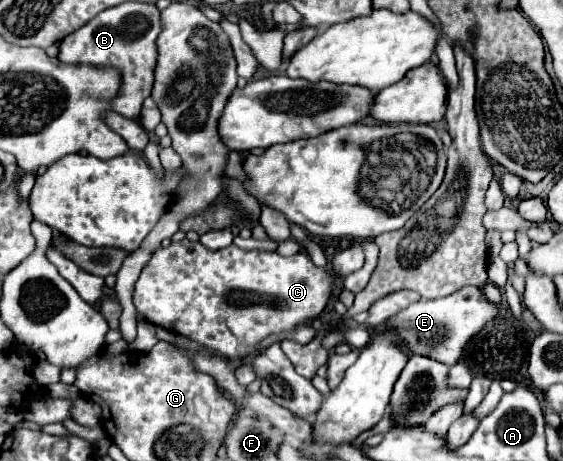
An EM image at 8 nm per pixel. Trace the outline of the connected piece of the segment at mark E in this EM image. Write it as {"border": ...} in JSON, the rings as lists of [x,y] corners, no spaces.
{"border":[[[467,286],[451,296],[435,298],[435,300],[419,300],[389,318],[389,328],[397,334],[397,338],[409,348],[411,354],[435,358],[447,366],[457,364],[463,358],[463,350],[467,342],[477,336],[487,322],[491,322],[499,314],[499,306],[489,302],[481,288]]]}

